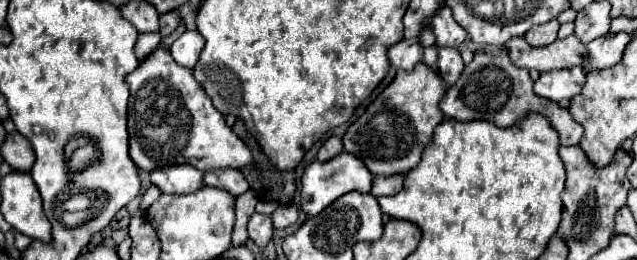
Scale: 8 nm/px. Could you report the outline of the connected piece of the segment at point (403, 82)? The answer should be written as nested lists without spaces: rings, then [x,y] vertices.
[[[418,63],[410,73],[398,71],[394,81],[368,105],[364,115],[348,127],[342,137],[344,149],[362,159],[374,175],[396,175],[410,171],[420,163],[424,147],[432,141],[434,127],[444,117],[438,107],[444,93],[444,81],[424,63]]]

